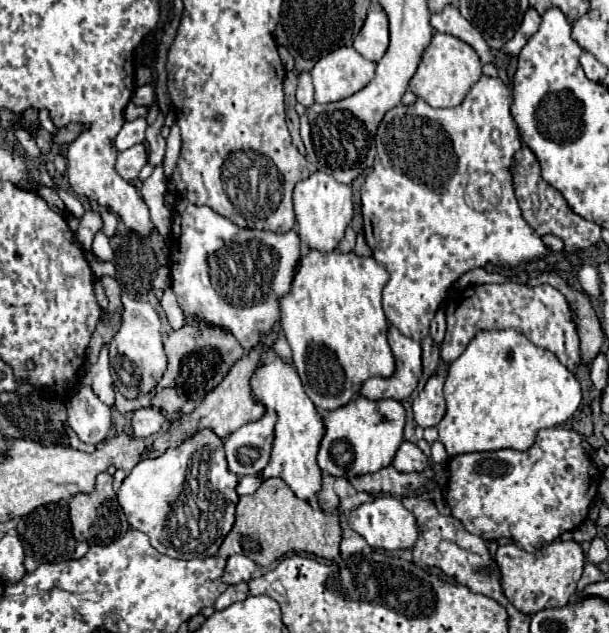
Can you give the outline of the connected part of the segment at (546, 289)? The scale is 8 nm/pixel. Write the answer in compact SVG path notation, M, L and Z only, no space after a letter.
M501 283L501 285L471 285L463 289L455 301L445 309L447 331L441 343L443 361L455 361L467 347L467 343L483 329L515 329L523 333L537 347L549 349L559 357L559 361L575 373L575 367L581 363L577 323L565 297L551 285L521 285L521 283Z

